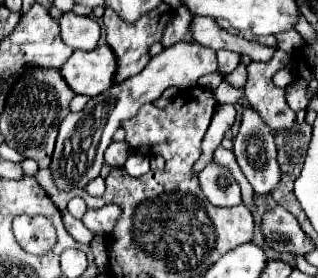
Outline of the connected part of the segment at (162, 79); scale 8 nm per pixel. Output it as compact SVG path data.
M182 41L152 57L150 63L138 75L132 75L122 83L114 83L106 91L102 91L102 95L92 97L82 111L78 113L70 111L60 125L56 149L50 163L54 185L60 191L68 191L74 187L84 189L92 179L100 175L100 169L104 165L104 151L112 143L116 129L126 119L132 119L142 105L154 103L168 87L182 87L182 89L196 87L198 79L206 73L218 73L216 51L202 47L200 43Z

